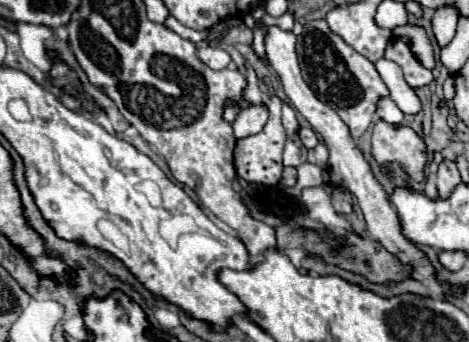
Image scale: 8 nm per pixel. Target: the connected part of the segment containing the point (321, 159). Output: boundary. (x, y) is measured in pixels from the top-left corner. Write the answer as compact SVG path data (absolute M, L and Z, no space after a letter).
M318 143L318 145L312 149L312 153L308 155L308 163L314 163L314 165L318 165L318 167L324 167L326 161L328 161L328 149L326 149L324 143Z

